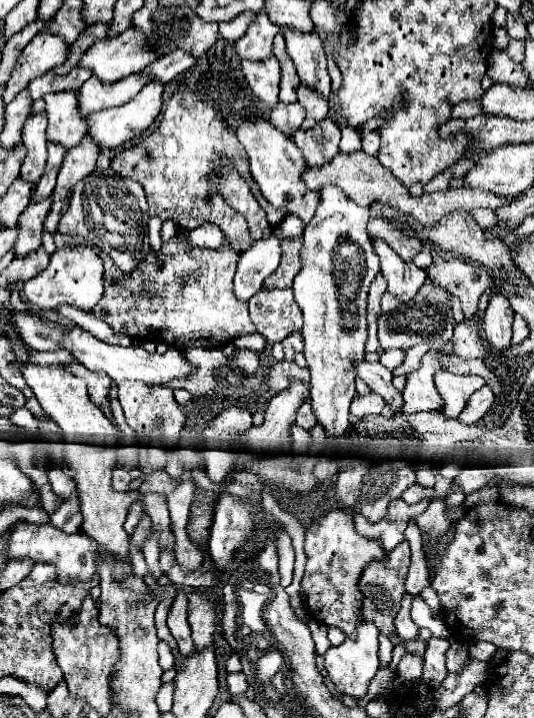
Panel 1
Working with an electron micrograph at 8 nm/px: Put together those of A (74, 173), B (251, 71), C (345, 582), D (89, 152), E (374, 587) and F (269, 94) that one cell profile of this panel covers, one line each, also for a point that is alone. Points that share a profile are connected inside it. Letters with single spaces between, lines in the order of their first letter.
A D
B F
C
E

